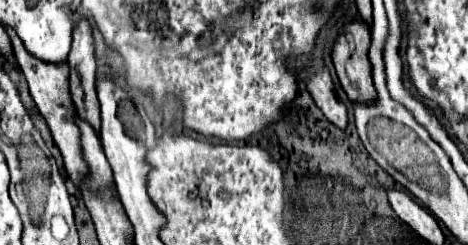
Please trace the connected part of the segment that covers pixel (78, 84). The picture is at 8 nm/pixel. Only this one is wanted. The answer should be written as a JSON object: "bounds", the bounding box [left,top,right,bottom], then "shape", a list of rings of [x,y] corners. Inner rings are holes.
{"bounds":[68,20,100,134],"shape":[[[82,20],[74,30],[68,66],[70,66],[70,94],[74,106],[80,118],[90,126],[94,126],[94,130],[100,134],[100,106],[96,98],[96,58],[90,26],[86,20]]]}

